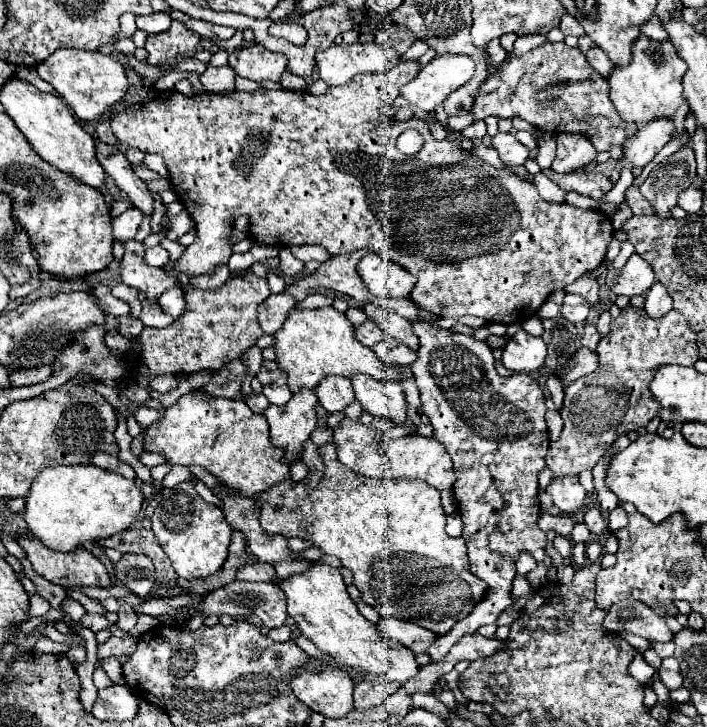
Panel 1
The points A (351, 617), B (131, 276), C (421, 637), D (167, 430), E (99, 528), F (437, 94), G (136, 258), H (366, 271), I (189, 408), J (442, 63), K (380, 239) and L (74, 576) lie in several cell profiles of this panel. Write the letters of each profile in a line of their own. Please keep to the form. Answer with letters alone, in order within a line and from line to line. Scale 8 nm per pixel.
A
B G
C
D I
E
F J
H
K
L

